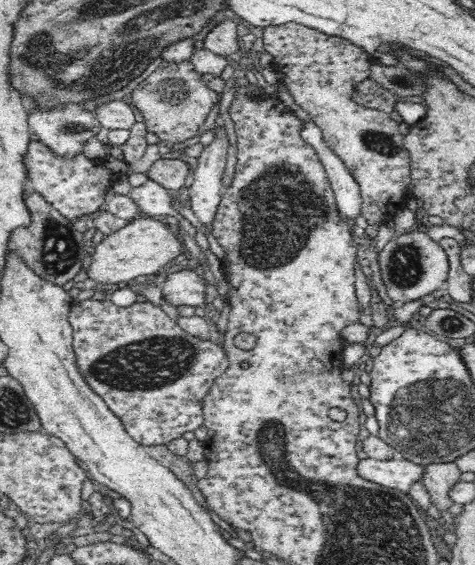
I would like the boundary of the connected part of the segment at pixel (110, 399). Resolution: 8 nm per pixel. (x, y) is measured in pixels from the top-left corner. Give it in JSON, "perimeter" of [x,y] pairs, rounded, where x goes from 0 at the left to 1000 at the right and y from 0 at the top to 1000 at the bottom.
{"perimeter":[[[204,524],[156,535],[143,566],[154,581],[156,635],[168,664],[185,685],[213,701],[227,724],[253,742],[263,763],[291,786],[299,791],[352,788],[383,768],[408,765],[432,750],[429,704],[482,650],[469,614],[442,602],[400,595],[335,542],[312,533],[248,545],[227,526]]]}

